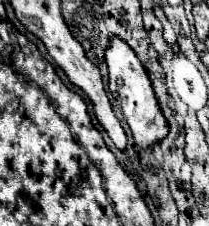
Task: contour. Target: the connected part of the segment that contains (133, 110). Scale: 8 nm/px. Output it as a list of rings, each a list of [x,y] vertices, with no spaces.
[[[110,37],[110,45],[106,49],[106,65],[110,71],[110,83],[108,83],[110,93],[122,107],[122,113],[132,131],[134,143],[142,149],[148,149],[154,143],[160,143],[168,135],[168,121],[164,113],[160,111],[158,99],[154,95],[154,89],[152,89],[152,83],[148,79],[148,71],[144,69],[144,65],[138,61],[134,51],[118,37]]]

